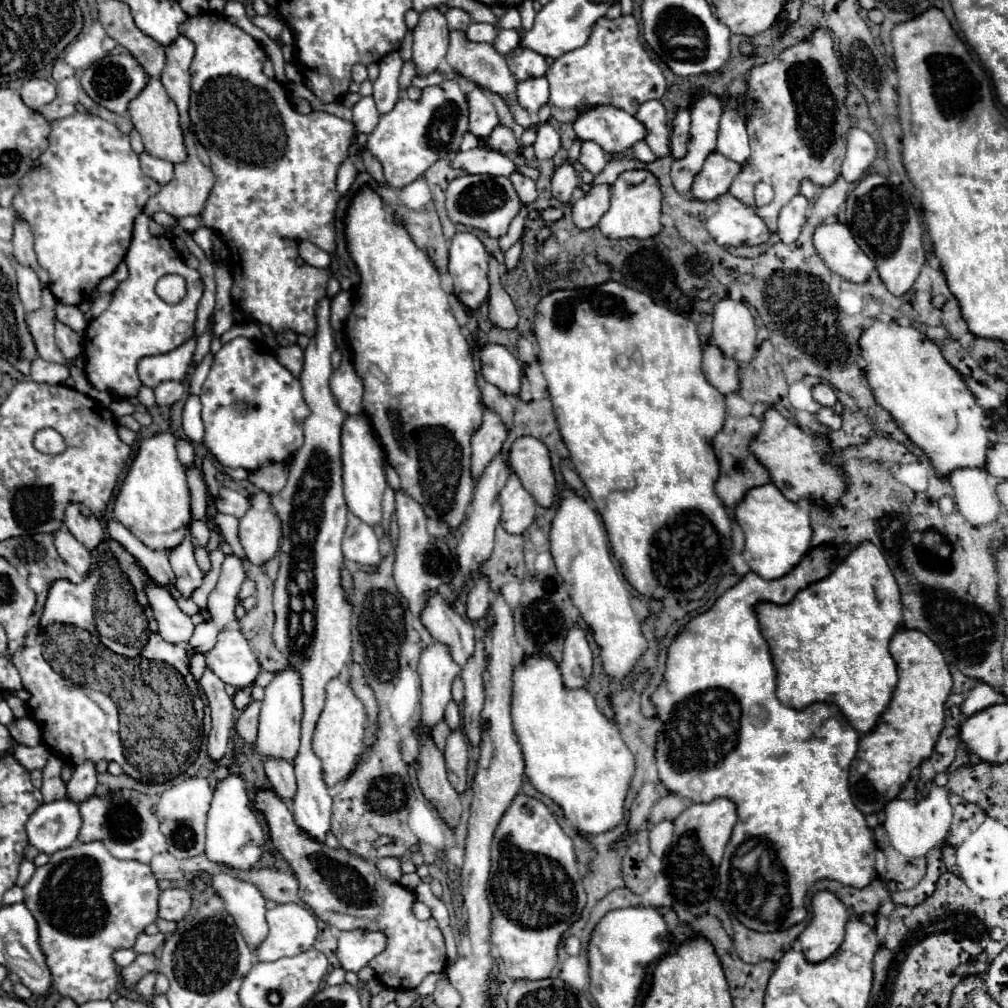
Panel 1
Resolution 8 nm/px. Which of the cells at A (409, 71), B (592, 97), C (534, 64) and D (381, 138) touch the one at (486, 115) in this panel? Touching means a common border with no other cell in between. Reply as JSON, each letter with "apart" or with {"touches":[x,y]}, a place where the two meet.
{"A":"apart","B":"apart","C":"apart","D":{"touches":[468,111]}}

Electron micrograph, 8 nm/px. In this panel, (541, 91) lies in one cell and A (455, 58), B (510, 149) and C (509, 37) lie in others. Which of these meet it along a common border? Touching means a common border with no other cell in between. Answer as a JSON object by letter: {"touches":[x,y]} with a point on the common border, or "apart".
{"A":{"touches":[519,102]},"B":"apart","C":"apart"}

